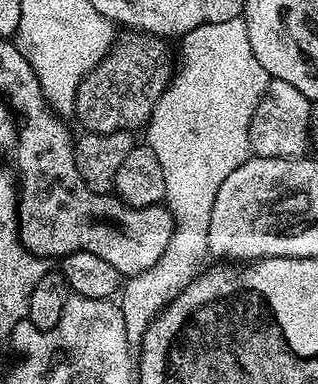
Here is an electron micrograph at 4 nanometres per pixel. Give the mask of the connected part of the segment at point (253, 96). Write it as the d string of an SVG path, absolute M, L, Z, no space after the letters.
M241 16L231 18L231 22L207 22L203 26L195 26L195 30L180 37L179 44L179 67L174 71L173 79L166 86L159 102L155 102L155 110L147 125L147 147L153 151L155 158L159 158L159 166L163 166L163 204L173 215L173 233L171 242L167 242L167 250L163 250L163 258L159 258L151 270L126 279L120 289L119 303L123 322L127 326L127 338L133 346L140 345L150 322L157 319L157 315L169 305L174 296L196 280L206 267L205 260L210 259L207 230L211 226L211 206L215 206L215 194L219 194L219 186L223 186L223 181L251 158L251 118L271 79L267 70L259 66L255 50L251 50L251 38L247 38L247 22Z

